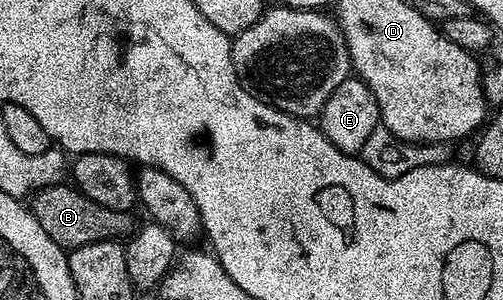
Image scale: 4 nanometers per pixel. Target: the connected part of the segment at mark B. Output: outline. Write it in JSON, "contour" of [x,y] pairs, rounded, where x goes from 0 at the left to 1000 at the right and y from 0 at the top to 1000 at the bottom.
{"contour":[[[141,610],[99,617],[78,633],[60,660],[58,693],[74,743],[89,757],[89,783],[97,783],[97,797],[105,797],[105,810],[119,817],[127,837],[159,830],[195,803],[237,803],[264,763],[258,707],[235,710],[217,690],[201,690],[201,677],[185,677],[185,663],[157,640]]]}

